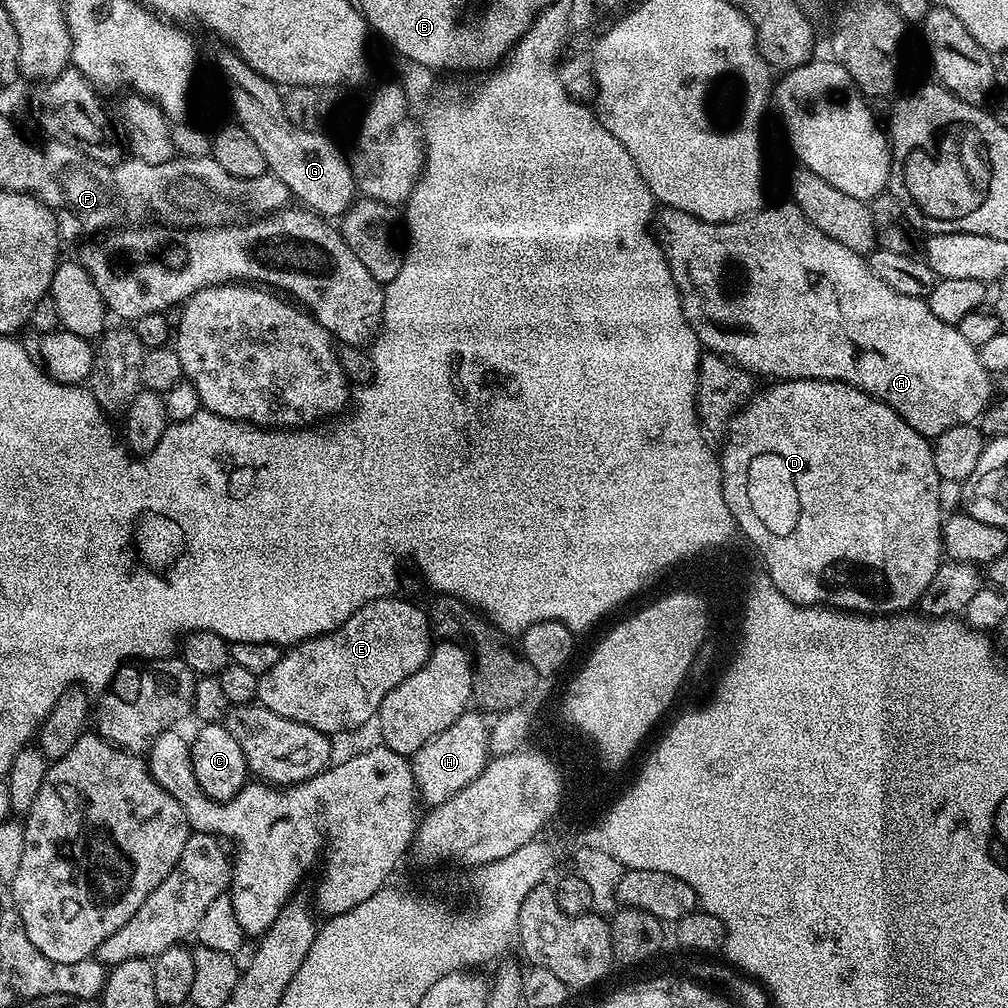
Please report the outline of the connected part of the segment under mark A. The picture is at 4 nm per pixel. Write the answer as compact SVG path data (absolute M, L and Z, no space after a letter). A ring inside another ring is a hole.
M785 202L776 204L773 208L764 206L750 216L741 216L739 220L727 220L725 224L711 224L699 220L697 216L691 216L688 212L664 206L655 217L654 235L660 241L660 249L664 252L666 262L670 266L670 274L674 278L676 289L680 292L680 301L688 324L701 345L709 353L722 356L745 372L752 373L753 377L772 376L768 378L773 381L837 380L849 384L890 406L907 424L914 426L918 434L929 438L941 436L946 430L950 430L950 426L979 421L982 413L993 403L993 377L980 363L977 348L966 342L966 338L962 338L959 327L942 322L942 318L934 318L934 310L930 310L927 299L910 298L906 294L898 294L898 290L890 290L890 286L886 286L886 282L882 282L882 278L878 278L878 274L870 270L867 259L861 253L842 246L842 242L834 242L830 234L822 234L818 226L814 226L804 217L797 204Z

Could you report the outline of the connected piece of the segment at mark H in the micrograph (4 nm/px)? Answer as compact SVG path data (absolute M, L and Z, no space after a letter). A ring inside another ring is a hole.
M469 710L461 714L454 726L446 726L442 734L430 738L426 746L418 749L410 758L412 773L416 779L416 791L425 805L435 806L446 802L446 798L454 798L458 790L470 786L478 774L487 766L490 753L488 751L489 721L479 711Z

